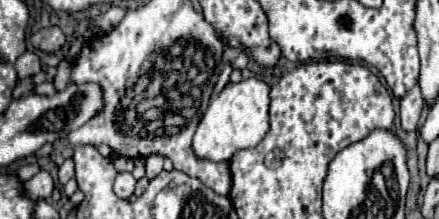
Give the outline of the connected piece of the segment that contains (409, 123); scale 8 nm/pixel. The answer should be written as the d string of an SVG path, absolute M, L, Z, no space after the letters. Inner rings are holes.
M415 86L401 100L401 128L405 132L415 132L417 130L421 110L423 110L423 96L419 92L419 86Z

